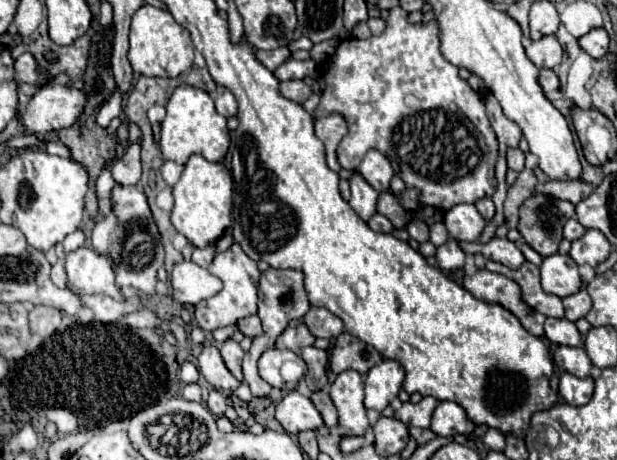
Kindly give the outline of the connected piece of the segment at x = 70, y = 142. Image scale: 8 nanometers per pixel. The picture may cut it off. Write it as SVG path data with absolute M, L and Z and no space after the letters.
M75 122L69 128L63 128L57 132L59 140L71 150L71 156L75 162L83 164L89 172L89 192L85 198L85 208L91 218L99 212L99 198L95 190L95 182L105 166L107 160L115 158L115 140L103 132L103 128L95 124L87 124L93 132L83 132L81 124Z

